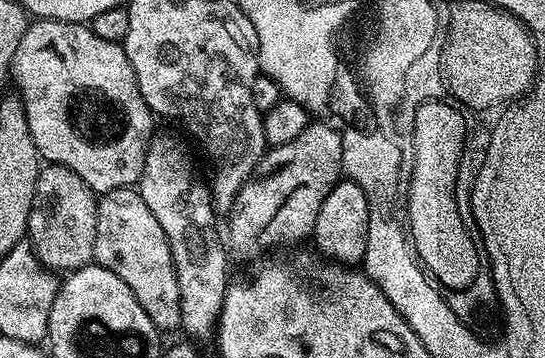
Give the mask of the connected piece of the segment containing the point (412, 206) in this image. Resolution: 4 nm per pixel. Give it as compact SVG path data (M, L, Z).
M445 98L428 99L426 102L416 109L416 117L414 118L414 141L412 150L414 150L414 168L409 168L408 183L410 179L410 196L406 199L406 219L408 224L408 238L410 246L427 276L431 273L440 275L440 279L450 285L450 287L459 287L462 280L470 274L472 269L481 266L482 255L472 251L470 239L466 237L466 233L462 233L460 227L459 213L456 213L456 205L460 202L458 196L458 179L462 175L460 169L460 157L462 150L466 148L466 140L468 138L467 118L463 115L453 102L447 101Z

